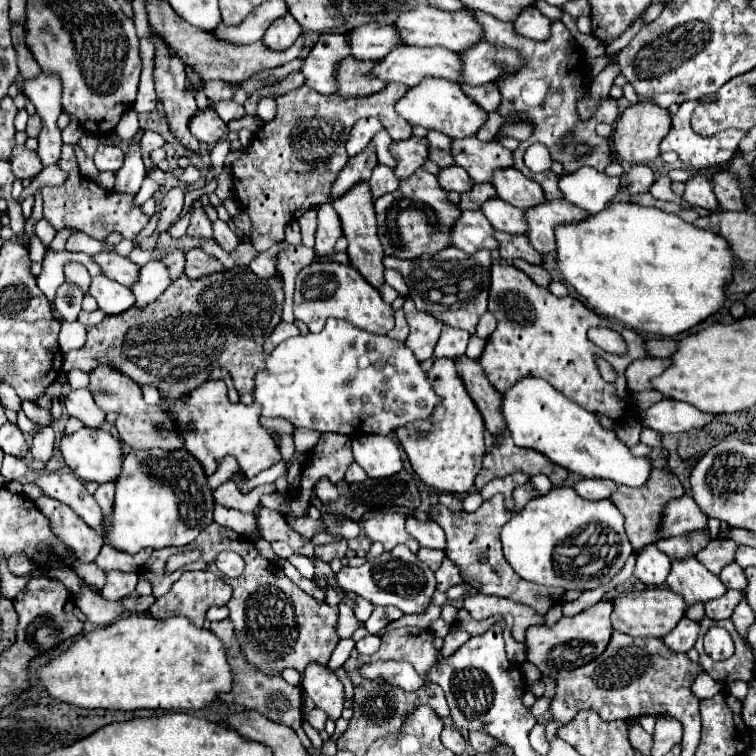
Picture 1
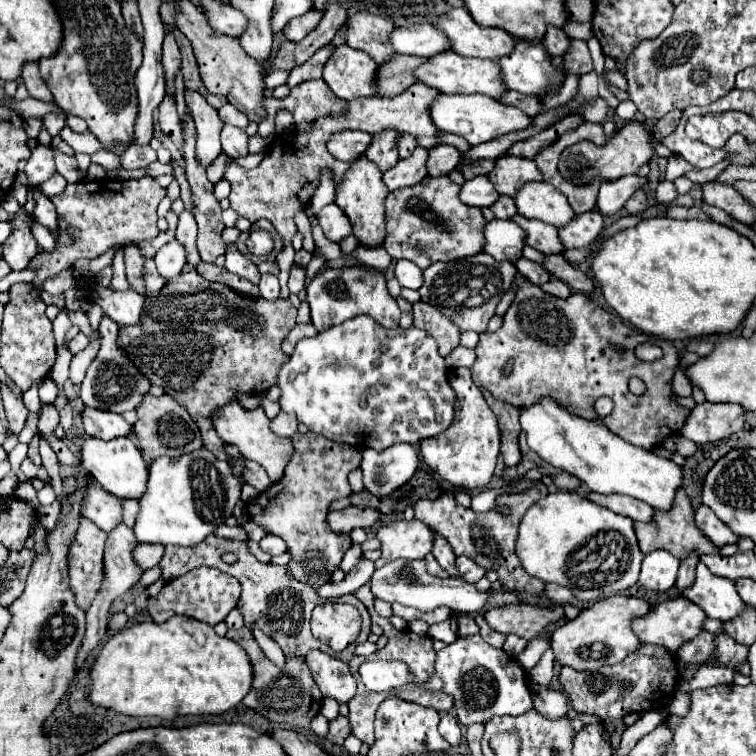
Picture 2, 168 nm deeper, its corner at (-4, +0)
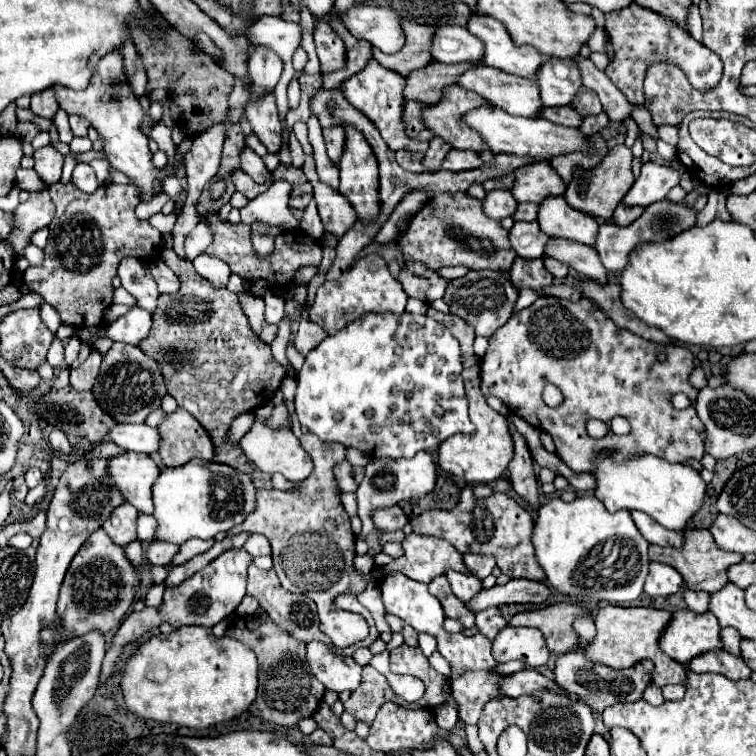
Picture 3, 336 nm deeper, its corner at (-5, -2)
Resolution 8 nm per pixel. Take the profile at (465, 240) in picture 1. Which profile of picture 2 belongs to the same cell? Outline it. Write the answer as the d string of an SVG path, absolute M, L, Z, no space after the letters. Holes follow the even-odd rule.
M492 219L484 223L484 253L492 255L498 261L516 261L522 255L524 247L524 231L512 223L512 221L502 221L502 219Z

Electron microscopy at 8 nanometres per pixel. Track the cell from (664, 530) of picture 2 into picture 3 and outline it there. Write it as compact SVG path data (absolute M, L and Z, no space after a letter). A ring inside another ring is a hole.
M689 527L683 535L685 535L685 545L683 545L681 551L673 549L673 547L651 545L649 547L649 559L675 567L683 575L683 581L685 581L687 589L697 589L697 591L707 591L707 593L715 593L715 591L723 589L723 585L729 583L727 569L731 565L735 565L735 563L741 563L743 555L719 549L707 529L693 529L693 527Z

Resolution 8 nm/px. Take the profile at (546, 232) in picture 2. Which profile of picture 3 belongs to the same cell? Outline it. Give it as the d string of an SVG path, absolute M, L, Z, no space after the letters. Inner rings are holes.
M551 237L545 253L565 265L571 265L579 275L607 285L607 269L603 269L603 263L599 261L599 255L593 247Z

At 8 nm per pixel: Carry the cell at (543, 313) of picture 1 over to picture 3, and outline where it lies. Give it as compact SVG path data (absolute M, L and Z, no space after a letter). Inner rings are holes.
M539 297L531 307L521 309L519 313L515 313L515 317L511 317L501 329L495 331L493 337L489 337L487 355L481 359L481 389L483 389L483 395L485 395L485 397L487 397L487 395L499 397L499 399L511 409L511 413L523 417L523 419L525 419L529 425L533 425L535 429L547 431L547 433L553 437L553 441L555 441L555 447L557 447L559 457L561 457L571 469L575 469L577 473L591 473L591 461L595 461L595 457L597 457L601 451L613 451L613 453L615 453L615 455L613 455L615 461L629 461L631 457L639 457L639 455L643 455L643 453L657 455L657 457L661 457L661 459L665 459L665 461L671 461L671 463L685 463L687 459L697 459L697 461L701 461L701 457L705 455L705 445L703 445L703 441L705 441L705 429L703 429L703 423L701 423L699 417L697 417L695 407L691 405L691 407L687 407L687 409L683 409L683 411L677 411L677 409L673 407L673 403L671 403L671 397L673 397L675 393L687 393L689 399L691 399L691 403L695 403L695 397L697 397L699 391L697 391L695 387L691 387L691 383L689 383L689 375L691 375L693 369L695 369L695 363L693 363L693 353L691 353L689 349L685 349L685 347L681 347L681 345L657 345L657 343L647 341L647 339L643 339L643 337L639 337L639 335L633 335L633 333L629 333L629 331L621 331L621 329L599 309L599 305L595 305L595 301L591 301L591 299L587 299L587 297L581 297L581 301L577 301L577 303L567 301L567 299L559 299L559 297ZM661 351L667 353L667 361L665 361L665 363L659 363L659 361L657 361L657 353L661 353ZM547 383L553 383L553 385L557 385L557 387L561 389L561 393L563 393L563 403L561 403L559 407L553 407L553 409L551 409L551 407L547 407L547 405L543 403L541 393L543 393L543 387L545 387ZM613 417L625 417L625 419L631 423L631 433L627 433L627 435L615 435L615 439L611 437L611 433L609 433L607 437L603 437L603 439L591 439L591 437L587 435L587 431L585 431L587 419L601 419L603 423L609 425Z

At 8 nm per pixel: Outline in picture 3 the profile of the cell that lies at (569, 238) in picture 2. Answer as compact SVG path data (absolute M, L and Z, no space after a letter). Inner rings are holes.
M669 199L657 201L653 205L649 205L643 215L633 221L629 227L619 227L615 223L601 223L599 225L599 233L597 233L597 243L595 249L603 261L603 265L607 267L607 271L615 271L621 273L627 267L627 257L629 253L641 245L641 243L659 243L659 241L667 241L671 237L677 237L679 233L695 227L697 223L697 213L687 207L685 203L673 203Z

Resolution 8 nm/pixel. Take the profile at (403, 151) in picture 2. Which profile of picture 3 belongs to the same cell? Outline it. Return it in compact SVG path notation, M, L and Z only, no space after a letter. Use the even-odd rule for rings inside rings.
M373 59L373 61L369 61L369 65L361 73L357 73L351 79L343 81L341 89L343 89L343 95L347 97L347 101L355 109L359 109L378 128L391 151L407 149L407 151L413 151L414 153L425 153L428 150L429 143L409 139L407 133L403 133L403 105L405 105L405 97L403 97L405 77L403 75L379 65Z

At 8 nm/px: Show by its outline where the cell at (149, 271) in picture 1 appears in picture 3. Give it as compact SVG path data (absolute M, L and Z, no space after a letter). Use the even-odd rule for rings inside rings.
M205 219L199 221L199 225L187 235L185 239L185 253L187 253L187 259L193 261L197 255L201 255L209 245L211 245L211 239L213 239L213 233L211 233L211 227L207 225Z

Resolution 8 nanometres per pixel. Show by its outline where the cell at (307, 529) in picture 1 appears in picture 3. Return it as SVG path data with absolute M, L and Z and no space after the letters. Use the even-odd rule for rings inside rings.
M395 505L395 507L373 511L373 523L381 531L397 531L409 523L409 517L403 513L399 505Z

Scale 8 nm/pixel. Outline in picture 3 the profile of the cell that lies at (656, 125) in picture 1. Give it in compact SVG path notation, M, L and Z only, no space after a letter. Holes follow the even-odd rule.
M619 145L619 147L611 149L607 153L605 161L601 161L595 169L589 169L589 171L579 169L567 187L567 193L565 193L567 203L573 209L583 211L591 217L599 217L601 221L611 221L615 207L623 201L623 197L627 195L627 191L631 189L631 185L635 181L633 171L631 171L631 161L633 161L631 149L627 149L625 145Z

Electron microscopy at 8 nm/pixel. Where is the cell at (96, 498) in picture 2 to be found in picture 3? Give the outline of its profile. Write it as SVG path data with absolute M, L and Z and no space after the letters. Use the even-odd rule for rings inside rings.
M123 503L111 513L103 529L119 547L127 547L131 541L137 541L137 517L139 511L131 503Z

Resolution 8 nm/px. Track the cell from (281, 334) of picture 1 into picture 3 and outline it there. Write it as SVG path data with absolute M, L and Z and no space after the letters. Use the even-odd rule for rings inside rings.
M305 317L301 319L301 323L299 323L299 329L297 329L297 335L295 335L295 349L301 353L301 355L307 355L311 349L315 349L323 339L327 337L327 333L319 327L319 325L315 325L315 323L311 323L311 321L307 321Z

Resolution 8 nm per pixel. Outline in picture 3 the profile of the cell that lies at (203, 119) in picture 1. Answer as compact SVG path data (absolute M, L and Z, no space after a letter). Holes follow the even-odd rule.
M245 149L245 151L241 153L241 169L243 169L247 175L251 175L257 183L267 183L267 181L273 179L273 175L271 175L271 171L265 167L263 159L261 159L255 151L251 151L251 149Z

